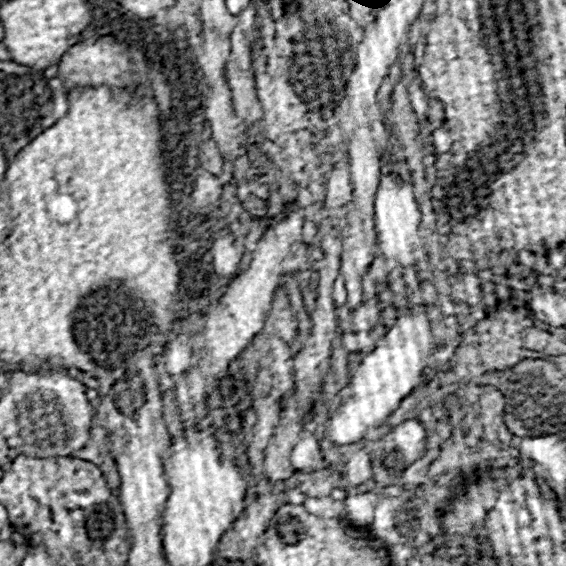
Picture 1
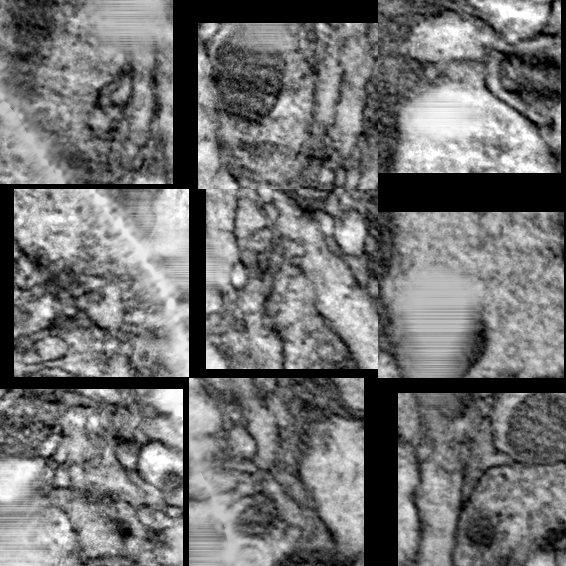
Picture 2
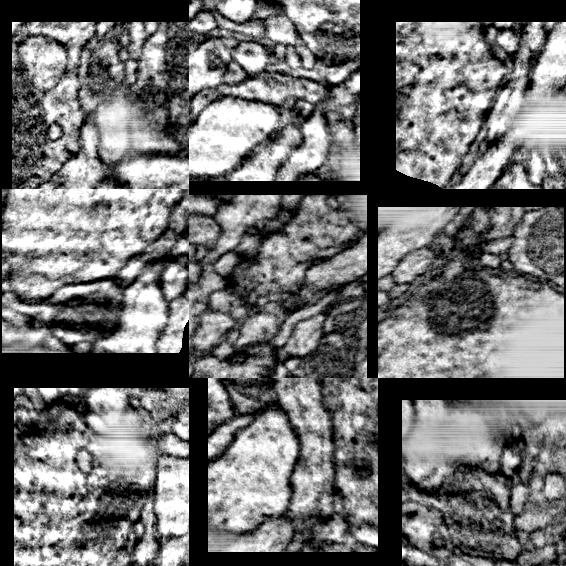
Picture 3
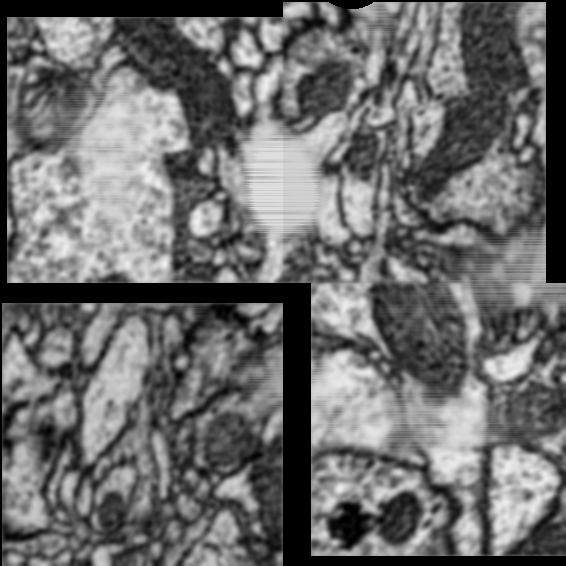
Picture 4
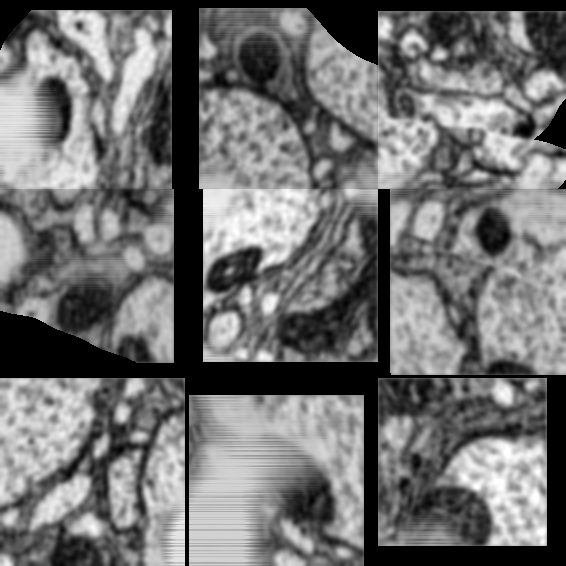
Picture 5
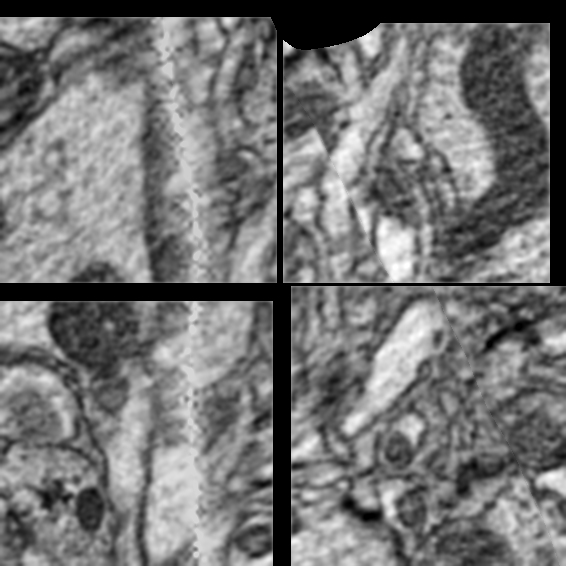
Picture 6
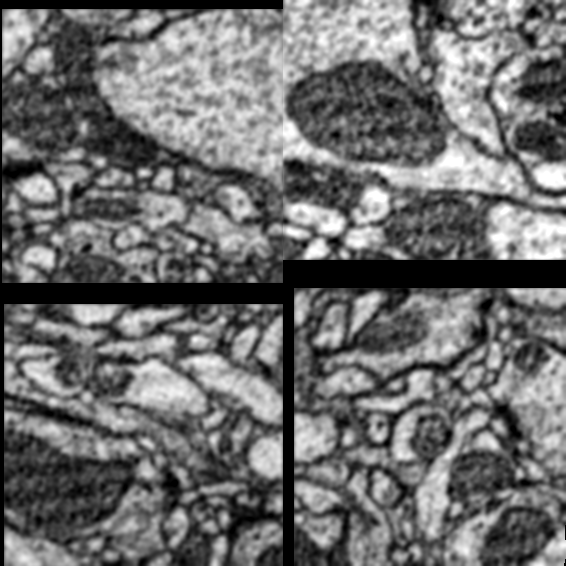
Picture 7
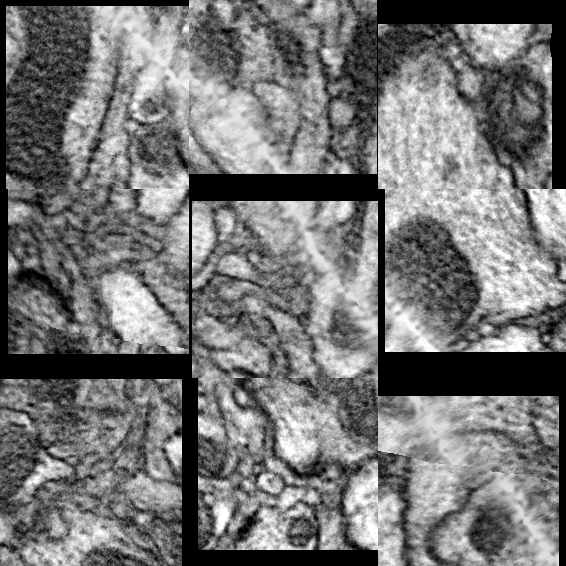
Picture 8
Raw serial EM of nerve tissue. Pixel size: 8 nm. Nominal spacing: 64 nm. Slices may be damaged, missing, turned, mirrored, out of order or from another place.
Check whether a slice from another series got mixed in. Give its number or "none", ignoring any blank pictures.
5

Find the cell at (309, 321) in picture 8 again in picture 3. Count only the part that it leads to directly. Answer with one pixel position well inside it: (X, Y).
(306, 336)

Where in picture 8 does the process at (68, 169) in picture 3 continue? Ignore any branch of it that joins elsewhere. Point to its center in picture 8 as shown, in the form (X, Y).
(280, 101)

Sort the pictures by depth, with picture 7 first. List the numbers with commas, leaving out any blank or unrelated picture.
7, 8, 4, 6, 1, 2, 3

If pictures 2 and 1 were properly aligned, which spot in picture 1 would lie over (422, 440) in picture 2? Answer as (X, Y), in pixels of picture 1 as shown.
(158, 434)

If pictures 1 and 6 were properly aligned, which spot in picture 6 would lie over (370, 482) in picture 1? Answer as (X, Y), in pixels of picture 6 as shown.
(376, 472)

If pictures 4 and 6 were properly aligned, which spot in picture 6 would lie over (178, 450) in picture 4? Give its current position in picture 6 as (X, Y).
(469, 408)

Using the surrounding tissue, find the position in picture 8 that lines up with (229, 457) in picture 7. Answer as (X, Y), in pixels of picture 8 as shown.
(98, 247)

